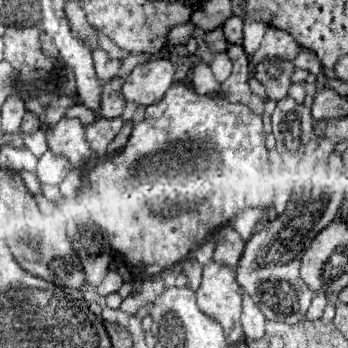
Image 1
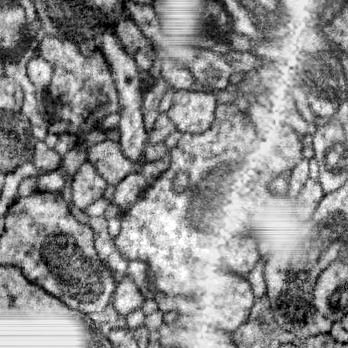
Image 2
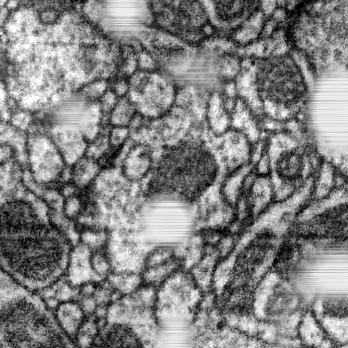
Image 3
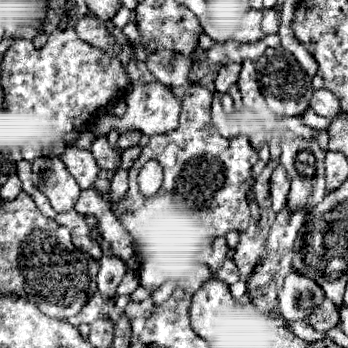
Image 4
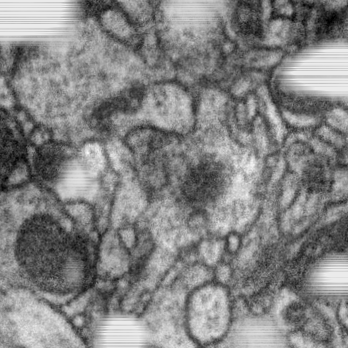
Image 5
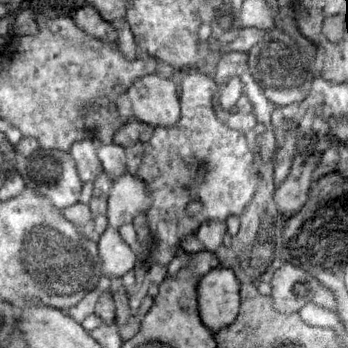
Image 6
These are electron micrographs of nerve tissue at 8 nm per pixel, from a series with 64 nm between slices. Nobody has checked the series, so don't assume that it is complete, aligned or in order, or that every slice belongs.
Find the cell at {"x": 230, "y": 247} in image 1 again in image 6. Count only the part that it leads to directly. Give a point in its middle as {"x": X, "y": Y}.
{"x": 212, "y": 232}

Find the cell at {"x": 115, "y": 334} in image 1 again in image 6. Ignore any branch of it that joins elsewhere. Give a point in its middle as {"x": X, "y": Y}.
{"x": 106, "y": 308}

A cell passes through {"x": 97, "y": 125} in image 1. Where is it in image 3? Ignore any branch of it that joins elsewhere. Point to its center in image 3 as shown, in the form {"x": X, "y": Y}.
{"x": 118, "y": 134}

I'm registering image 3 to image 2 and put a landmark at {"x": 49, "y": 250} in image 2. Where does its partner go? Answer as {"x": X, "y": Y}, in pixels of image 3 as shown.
{"x": 1, "y": 222}

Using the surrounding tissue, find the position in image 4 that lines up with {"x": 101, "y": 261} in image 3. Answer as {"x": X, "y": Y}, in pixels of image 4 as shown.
{"x": 128, "y": 279}

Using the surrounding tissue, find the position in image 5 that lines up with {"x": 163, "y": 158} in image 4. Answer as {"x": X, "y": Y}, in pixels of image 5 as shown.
{"x": 172, "y": 156}

